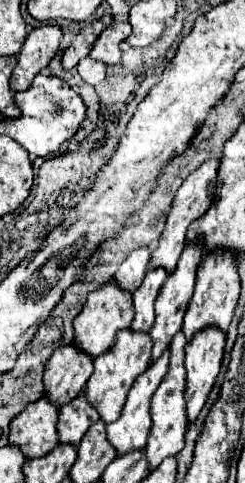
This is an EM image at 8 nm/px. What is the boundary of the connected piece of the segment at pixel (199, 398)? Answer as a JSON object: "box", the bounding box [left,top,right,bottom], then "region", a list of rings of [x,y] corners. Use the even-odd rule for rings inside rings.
{"box":[186,327,226,421],"region":[[[204,327],[186,345],[186,411],[194,421],[220,373],[226,335],[216,327]]]}

